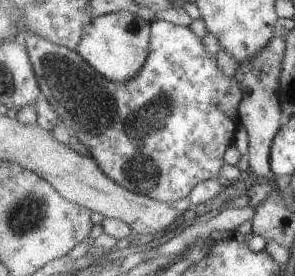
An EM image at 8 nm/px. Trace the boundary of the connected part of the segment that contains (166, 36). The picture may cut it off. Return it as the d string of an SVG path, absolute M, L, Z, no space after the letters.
M158 19L151 22L150 52L145 67L129 81L122 82L102 76L77 50L32 33L21 20L16 22L16 30L29 50L40 92L46 92L46 98L58 110L58 121L71 131L74 142L83 144L84 154L94 158L112 180L132 192L173 203L188 197L202 181L219 178L225 165L224 152L234 142L240 124L239 106L248 89L235 76L228 78L218 68L215 57L206 54L201 38L190 28Z

